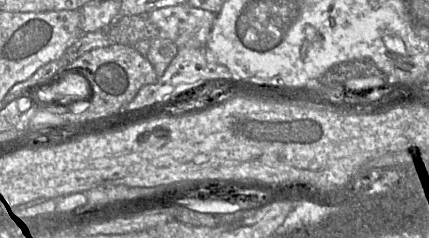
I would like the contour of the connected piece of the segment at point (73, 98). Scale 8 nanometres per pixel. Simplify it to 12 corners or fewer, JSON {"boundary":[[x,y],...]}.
{"boundary":[[70,71],[47,92],[62,106],[87,101],[88,81]]}

